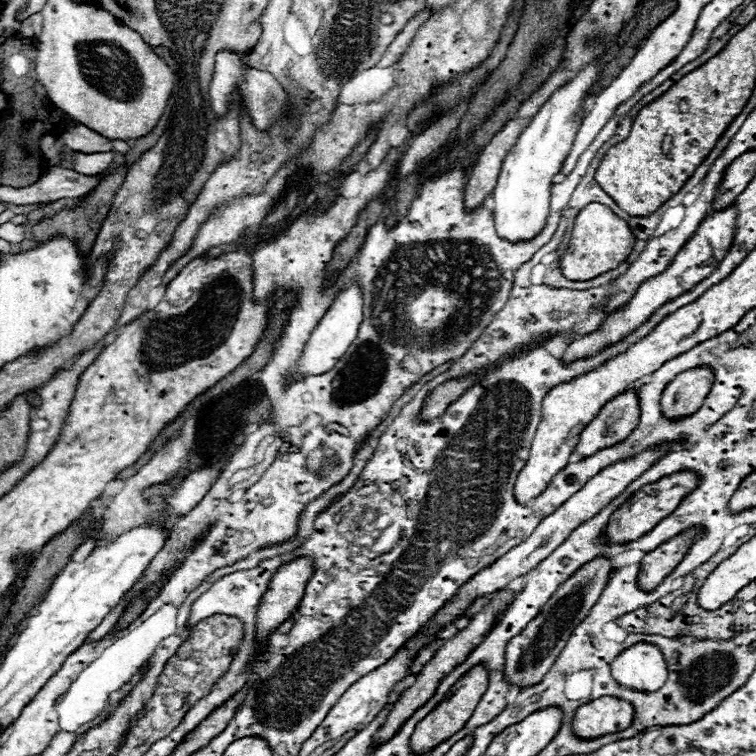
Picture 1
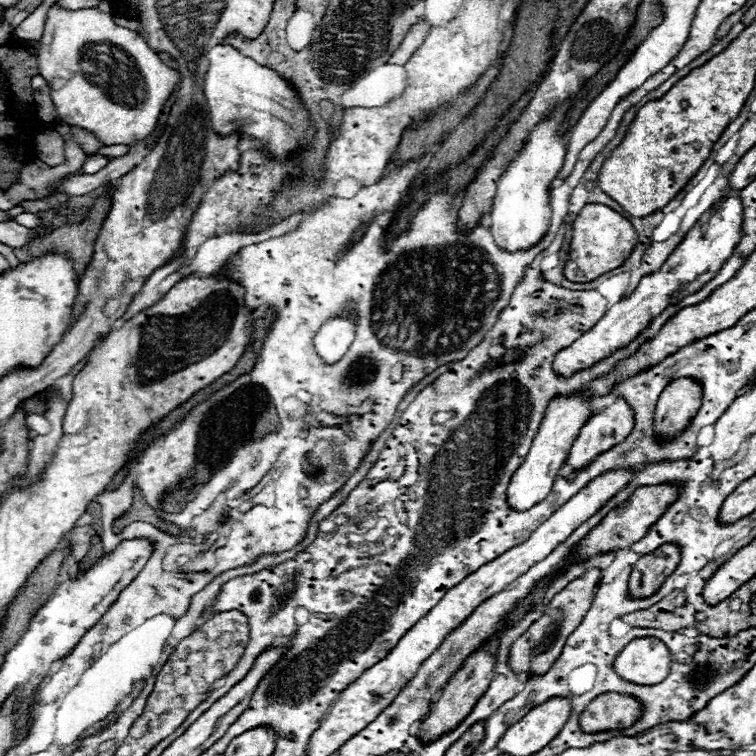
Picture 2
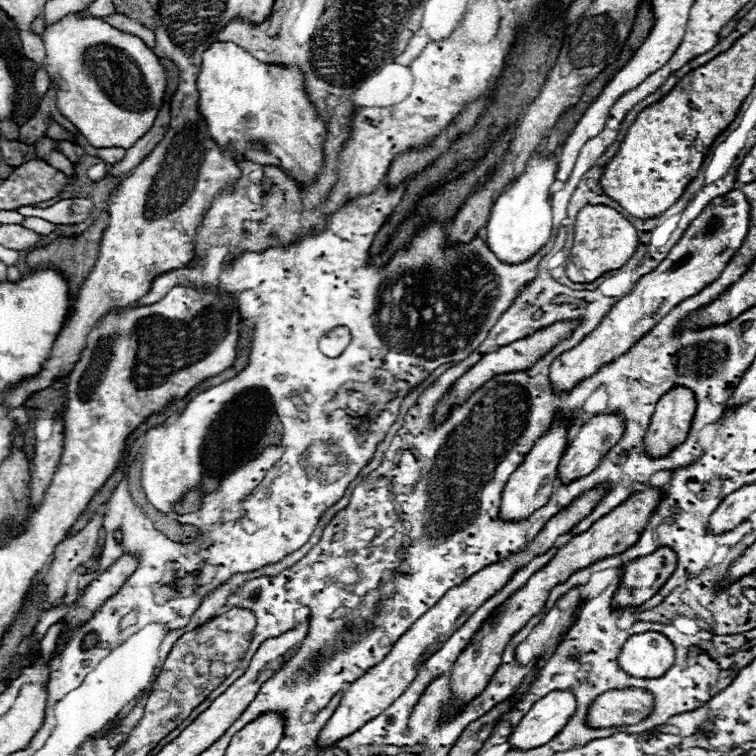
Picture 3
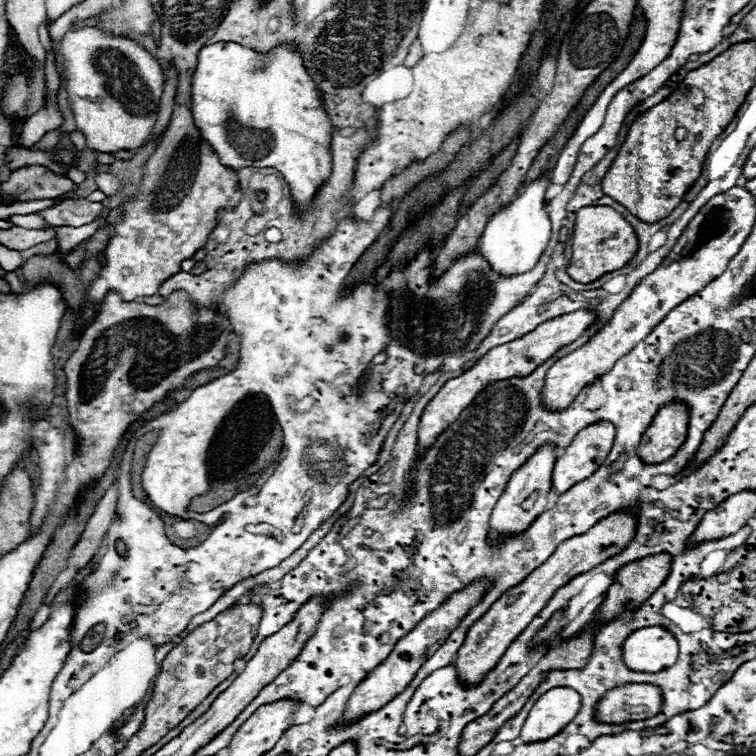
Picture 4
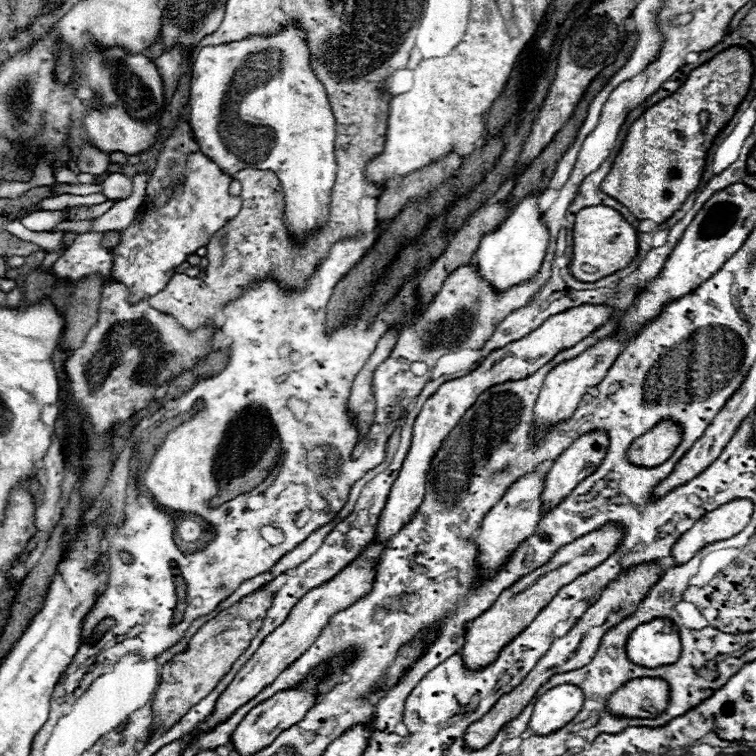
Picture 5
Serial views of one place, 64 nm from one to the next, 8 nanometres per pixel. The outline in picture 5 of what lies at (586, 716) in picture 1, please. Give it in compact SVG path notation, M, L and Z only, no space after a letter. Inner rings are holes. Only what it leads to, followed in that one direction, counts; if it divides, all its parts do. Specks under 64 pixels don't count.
M630 680L608 698L608 712L626 718L654 718L668 704L668 684L662 680Z

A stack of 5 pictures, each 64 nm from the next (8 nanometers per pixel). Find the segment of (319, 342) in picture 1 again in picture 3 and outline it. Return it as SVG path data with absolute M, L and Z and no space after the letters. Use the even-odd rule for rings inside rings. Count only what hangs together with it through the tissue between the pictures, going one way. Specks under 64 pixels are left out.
M346 326L332 328L326 336L320 338L320 352L328 358L336 358L344 352L344 348L350 344L350 330Z

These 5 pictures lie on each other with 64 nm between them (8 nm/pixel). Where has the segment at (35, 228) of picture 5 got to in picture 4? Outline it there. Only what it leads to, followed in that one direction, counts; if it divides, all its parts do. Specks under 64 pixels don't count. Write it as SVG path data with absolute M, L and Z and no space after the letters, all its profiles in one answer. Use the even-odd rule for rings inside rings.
M14 214L14 216L6 218L6 222L12 222L12 224L16 224L16 226L28 228L28 230L38 230L38 228L42 228L42 226L46 224L46 222L44 222L40 216L36 216L36 214L28 214L28 216Z

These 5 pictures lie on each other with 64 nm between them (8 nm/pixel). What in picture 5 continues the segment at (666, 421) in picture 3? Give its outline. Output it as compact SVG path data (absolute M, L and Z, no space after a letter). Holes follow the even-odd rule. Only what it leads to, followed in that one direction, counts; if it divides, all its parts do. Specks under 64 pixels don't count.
M662 420L652 430L632 442L632 446L628 448L630 460L634 460L634 464L642 464L644 468L658 466L674 454L680 442L682 428L672 420Z

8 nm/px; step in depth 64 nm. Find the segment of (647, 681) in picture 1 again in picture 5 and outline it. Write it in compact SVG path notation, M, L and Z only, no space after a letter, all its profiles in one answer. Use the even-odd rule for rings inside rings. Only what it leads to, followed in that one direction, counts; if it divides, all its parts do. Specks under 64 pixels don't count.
M652 620L640 624L626 642L628 658L642 668L674 664L680 658L678 628L670 620Z

